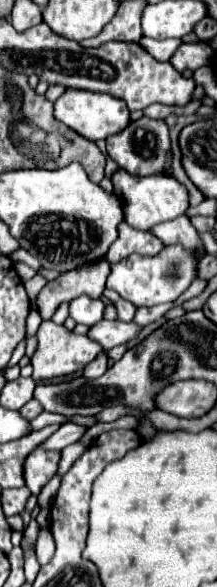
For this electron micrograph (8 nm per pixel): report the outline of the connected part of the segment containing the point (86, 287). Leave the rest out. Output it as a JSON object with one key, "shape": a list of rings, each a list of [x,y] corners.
{"shape":[[[97,260],[93,264],[87,264],[85,268],[65,272],[55,280],[47,282],[47,286],[37,296],[37,308],[41,318],[49,320],[53,312],[59,308],[59,304],[71,302],[81,294],[101,298],[107,276],[109,276],[109,262]]]}

